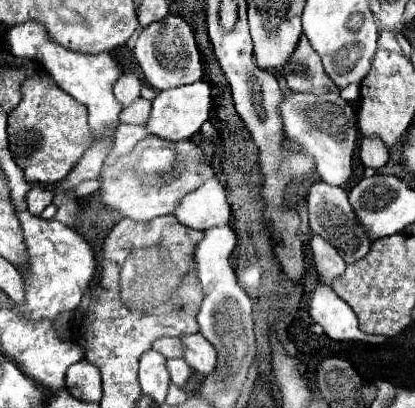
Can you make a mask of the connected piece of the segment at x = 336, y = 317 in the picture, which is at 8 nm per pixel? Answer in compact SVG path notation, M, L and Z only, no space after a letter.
M316 287L310 293L310 317L324 327L324 333L334 341L368 341L384 343L384 337L366 335L358 329L358 319L348 303L344 303L330 287Z

